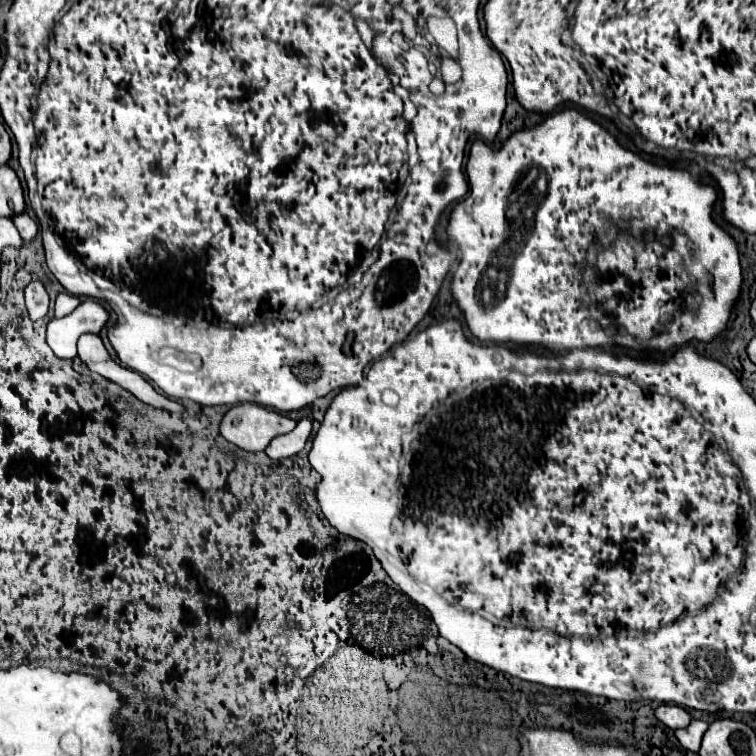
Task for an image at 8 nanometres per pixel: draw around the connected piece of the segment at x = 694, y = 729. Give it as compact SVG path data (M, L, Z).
M693 719L685 729L677 729L675 731L675 737L679 739L679 743L689 749L689 751L699 751L699 745L701 745L701 737L703 733L707 731L707 723L701 721L701 719Z

